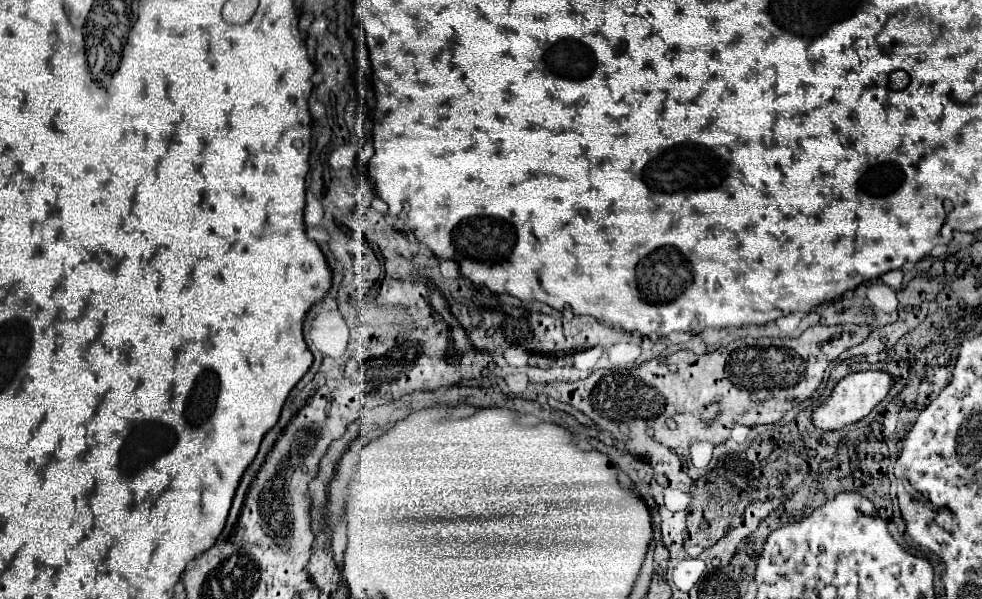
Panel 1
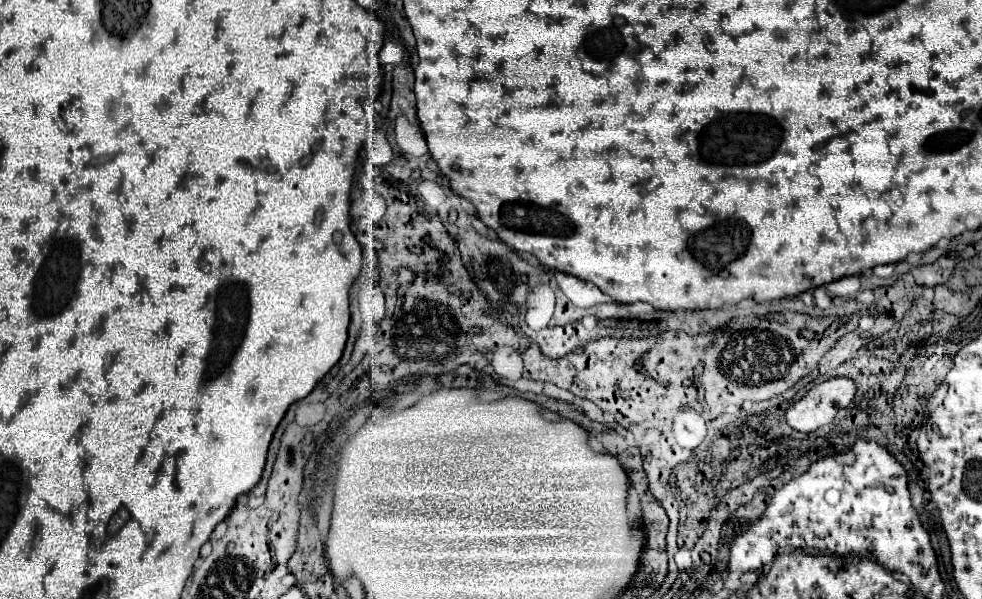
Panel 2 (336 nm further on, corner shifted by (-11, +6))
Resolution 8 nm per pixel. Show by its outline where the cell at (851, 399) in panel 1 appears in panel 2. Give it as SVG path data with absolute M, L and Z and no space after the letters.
M845 377L823 381L809 389L803 399L787 407L787 423L803 433L815 431L833 421L835 413L847 407L855 397L855 383Z

